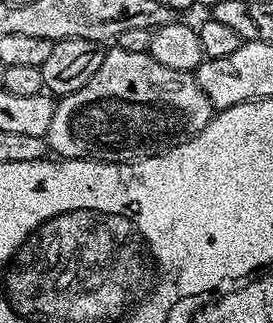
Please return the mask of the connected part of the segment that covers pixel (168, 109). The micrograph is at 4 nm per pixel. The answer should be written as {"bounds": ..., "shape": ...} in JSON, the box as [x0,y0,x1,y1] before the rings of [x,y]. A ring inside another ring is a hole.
{"bounds":[46,46,213,163],"shape":[[[116,46],[104,54],[101,69],[89,77],[81,89],[62,96],[55,104],[53,121],[46,133],[48,148],[60,159],[101,159],[104,163],[125,163],[148,159],[191,139],[209,125],[213,108],[209,97],[197,85],[190,71],[178,71],[161,65],[148,52],[125,53]]]}

